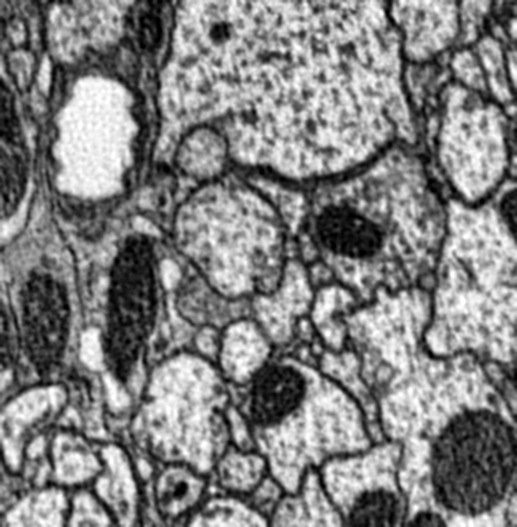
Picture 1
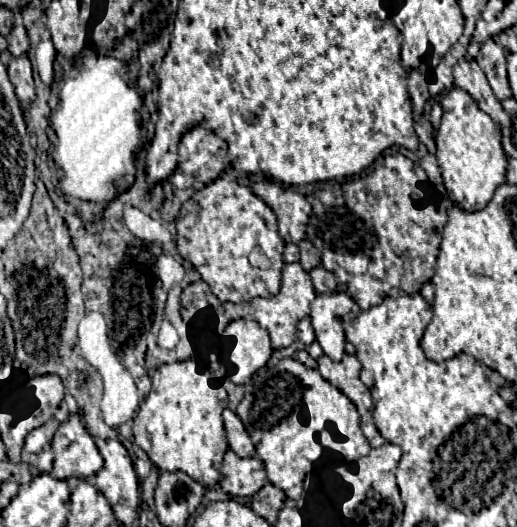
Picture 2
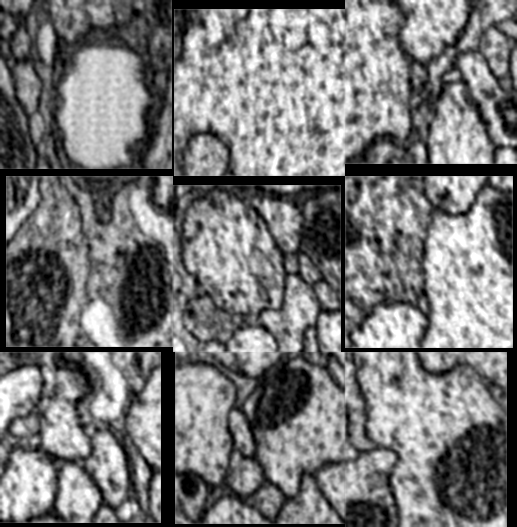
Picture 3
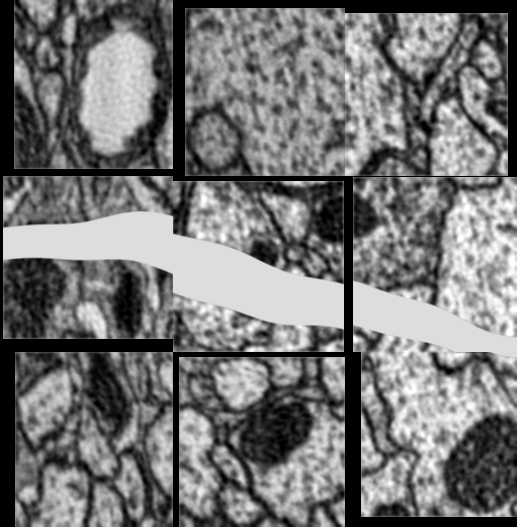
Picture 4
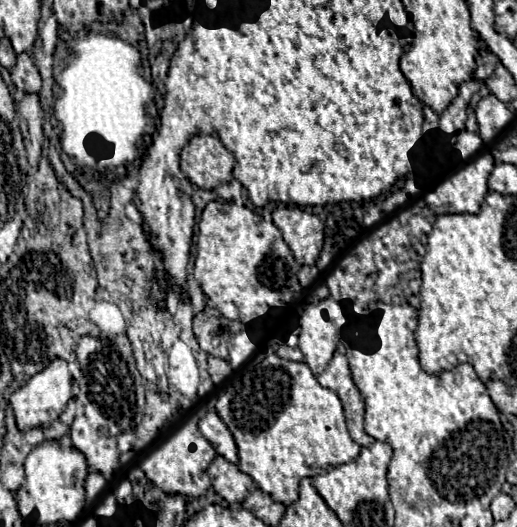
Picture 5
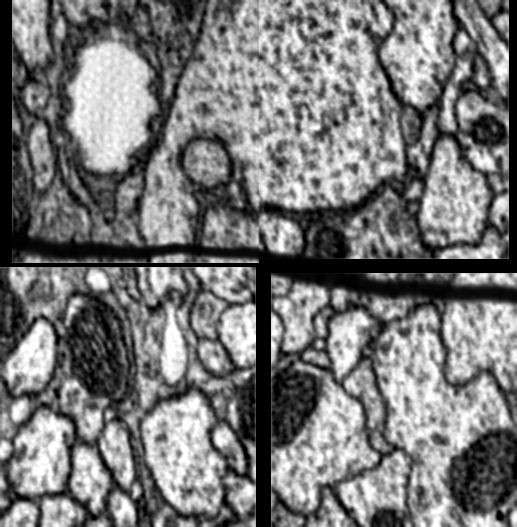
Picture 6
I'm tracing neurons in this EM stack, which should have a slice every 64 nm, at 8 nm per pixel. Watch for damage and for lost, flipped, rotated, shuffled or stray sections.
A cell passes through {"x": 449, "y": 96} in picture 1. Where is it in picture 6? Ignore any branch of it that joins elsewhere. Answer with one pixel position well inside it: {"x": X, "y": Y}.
{"x": 456, "y": 203}

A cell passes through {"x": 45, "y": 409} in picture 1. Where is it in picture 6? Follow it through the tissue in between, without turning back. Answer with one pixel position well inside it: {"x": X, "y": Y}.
{"x": 27, "y": 369}

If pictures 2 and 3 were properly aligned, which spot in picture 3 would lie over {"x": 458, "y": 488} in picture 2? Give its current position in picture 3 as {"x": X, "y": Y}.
{"x": 466, "y": 494}

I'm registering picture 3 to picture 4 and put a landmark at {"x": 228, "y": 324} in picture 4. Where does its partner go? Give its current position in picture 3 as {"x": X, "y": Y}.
{"x": 246, "y": 289}

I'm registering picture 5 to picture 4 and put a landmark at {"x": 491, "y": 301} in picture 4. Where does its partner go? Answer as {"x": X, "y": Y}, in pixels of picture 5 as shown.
{"x": 478, "y": 325}

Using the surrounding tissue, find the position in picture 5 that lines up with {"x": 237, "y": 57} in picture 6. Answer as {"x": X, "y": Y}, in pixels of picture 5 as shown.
{"x": 233, "y": 49}

